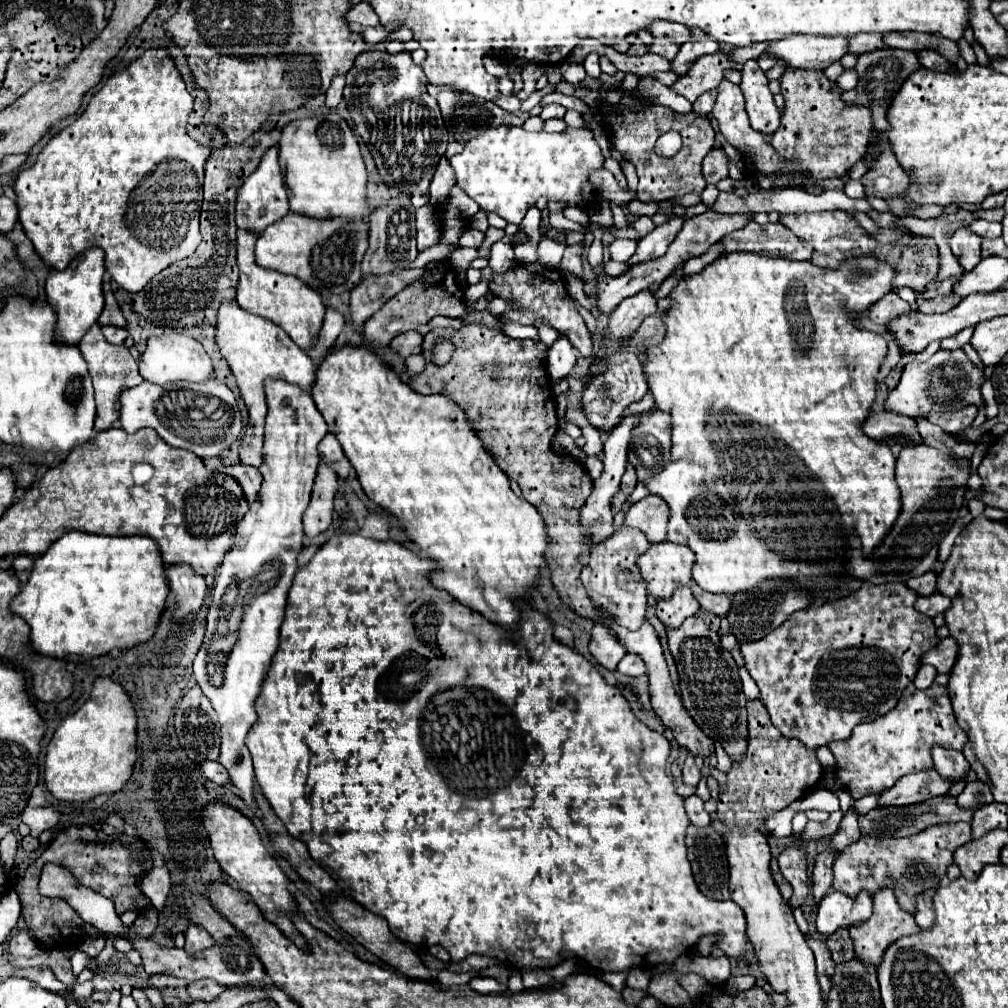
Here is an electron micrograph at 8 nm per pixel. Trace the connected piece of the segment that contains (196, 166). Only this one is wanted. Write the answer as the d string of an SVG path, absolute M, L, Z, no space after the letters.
M157 48L157 50L147 50L141 58L137 58L135 62L131 62L125 70L115 72L105 86L91 98L91 102L87 104L85 112L65 130L61 130L39 154L37 162L27 168L21 170L17 180L15 180L15 194L17 194L17 206L19 206L19 220L25 228L25 234L31 238L37 254L55 270L65 270L69 266L69 262L81 254L85 248L93 248L99 246L105 250L105 268L111 274L111 278L125 288L127 292L139 292L153 276L157 276L163 268L167 268L169 264L183 260L187 256L191 256L197 246L201 244L201 232L199 232L199 214L201 214L201 202L203 202L203 176L205 176L205 162L211 156L211 148L209 146L199 146L185 130L187 126L187 116L193 108L193 98L185 88L185 82L173 62L173 58L167 54L167 50Z

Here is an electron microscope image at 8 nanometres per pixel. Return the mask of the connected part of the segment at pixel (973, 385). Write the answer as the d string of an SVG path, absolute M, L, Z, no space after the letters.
M937 350L927 362L909 362L903 368L901 382L895 390L889 392L885 400L885 410L897 412L903 416L921 416L931 410L935 412L953 412L955 408L963 408L967 404L975 404L979 408L981 386L985 382L985 374L967 358L963 350Z

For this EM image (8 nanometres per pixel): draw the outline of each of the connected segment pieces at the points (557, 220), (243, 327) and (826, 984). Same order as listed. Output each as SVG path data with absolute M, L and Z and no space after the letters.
M551 212L549 214L549 222L551 222L551 226L553 228L565 228L565 230L583 230L583 226L581 224L577 224L577 222L571 222L571 220L567 220L565 216L563 216L563 212Z
M235 300L223 302L219 306L215 340L237 380L239 394L247 406L249 422L247 422L247 430L239 444L239 458L241 458L241 464L257 468L263 462L263 456L261 456L263 424L265 424L265 416L267 416L267 400L265 400L263 380L265 378L281 378L287 382L295 382L297 386L301 386L303 390L309 392L315 382L315 364L303 350L299 350L297 344L293 344L289 340L289 336L285 334L283 328L279 328L277 324L273 324L267 318L255 316L255 314L239 308L239 304Z
M811 936L807 938L807 942L809 942L809 946L815 954L815 960L817 960L817 976L819 976L819 984L823 990L823 998L827 998L827 990L831 990L831 976L835 970L835 962L831 960L831 954L829 954L825 942L813 940Z

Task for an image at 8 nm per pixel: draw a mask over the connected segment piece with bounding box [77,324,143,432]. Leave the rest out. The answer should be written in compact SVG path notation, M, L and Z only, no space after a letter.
M95 324L89 328L89 332L81 338L77 344L85 362L89 364L89 374L93 378L93 388L95 388L95 402L97 402L97 418L95 418L95 430L109 430L117 418L119 418L119 396L123 392L123 386L137 386L143 382L139 370L137 370L137 360L129 354L125 346L113 346L105 340L101 332L101 324Z

